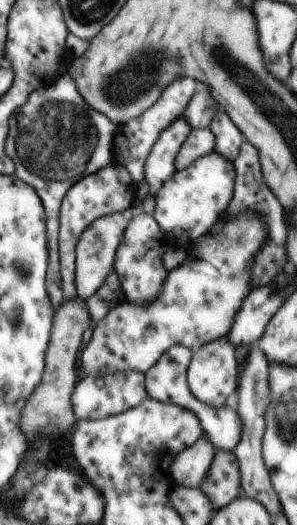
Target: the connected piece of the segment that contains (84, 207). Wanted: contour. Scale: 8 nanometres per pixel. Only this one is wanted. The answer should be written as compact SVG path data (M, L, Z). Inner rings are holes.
M114 163L100 169L96 174L82 177L63 198L59 216L59 261L62 278L63 294L65 299L77 298L74 286L75 252L82 233L91 222L100 217L124 212L134 204L137 183L128 174L128 171Z

